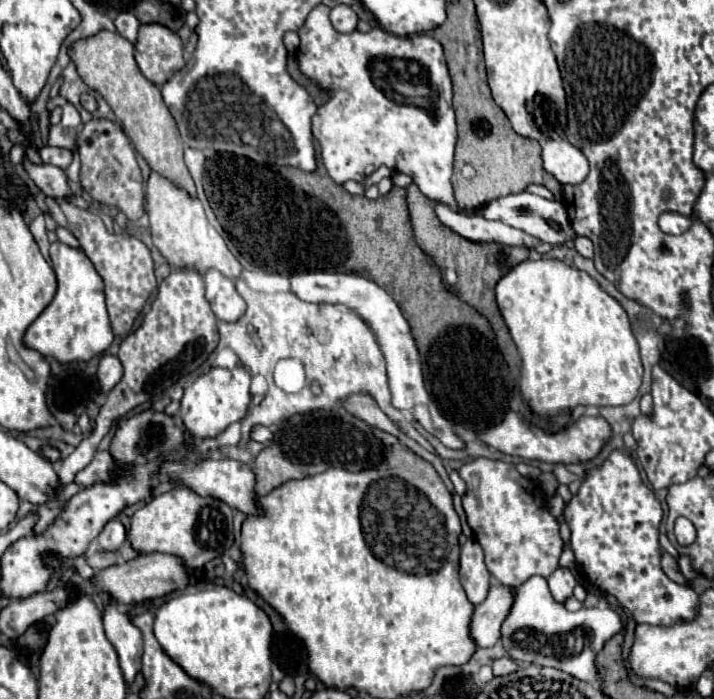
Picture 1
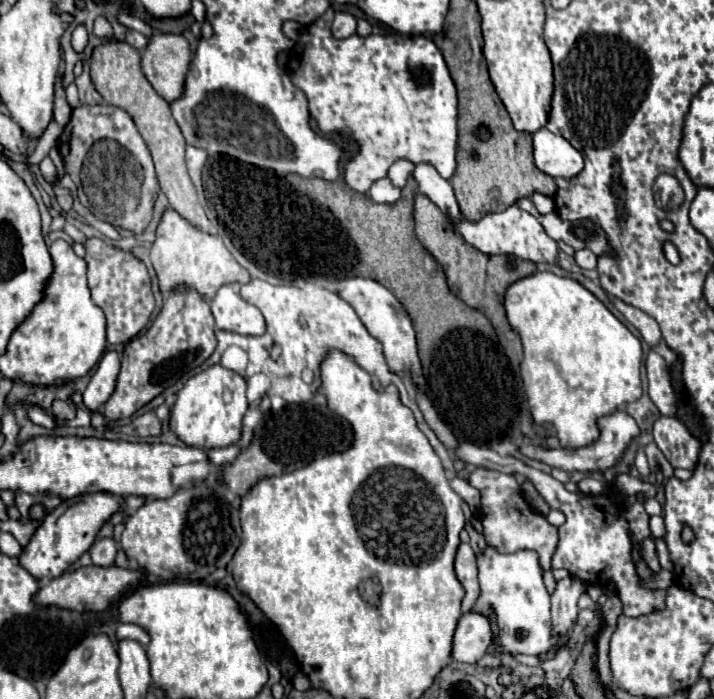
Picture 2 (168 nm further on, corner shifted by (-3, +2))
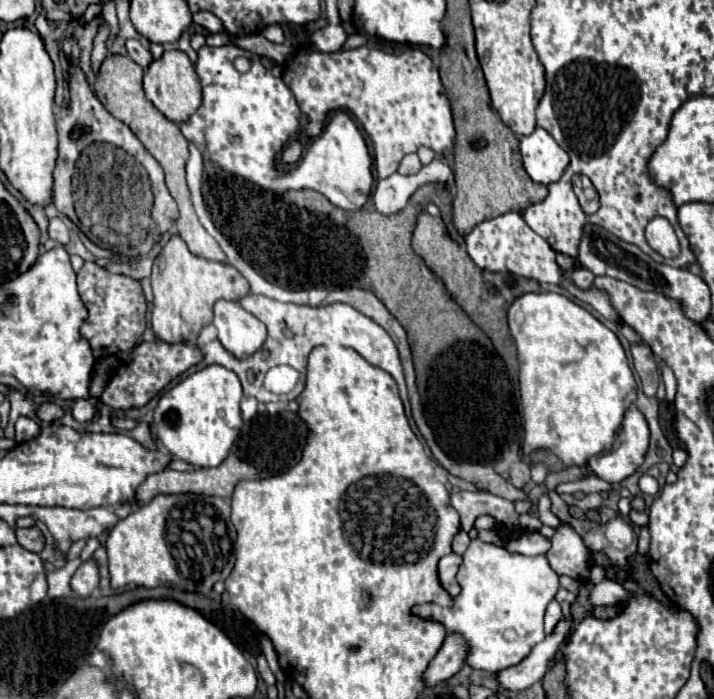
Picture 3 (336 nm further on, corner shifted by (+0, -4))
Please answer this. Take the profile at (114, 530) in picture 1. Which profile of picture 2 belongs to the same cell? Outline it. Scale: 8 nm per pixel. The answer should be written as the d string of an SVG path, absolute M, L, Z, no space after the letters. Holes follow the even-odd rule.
M110 536L110 538L98 538L94 542L94 546L90 548L90 556L92 556L92 562L96 566L112 566L114 564L114 558L116 558L116 540Z

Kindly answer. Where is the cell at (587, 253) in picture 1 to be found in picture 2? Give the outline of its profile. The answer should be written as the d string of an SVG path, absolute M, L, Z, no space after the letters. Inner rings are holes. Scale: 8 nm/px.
M588 248L578 250L578 252L574 254L574 258L576 258L578 266L584 268L584 270L592 270L592 268L596 268L596 260L598 260L598 256L596 256L592 250L588 250Z

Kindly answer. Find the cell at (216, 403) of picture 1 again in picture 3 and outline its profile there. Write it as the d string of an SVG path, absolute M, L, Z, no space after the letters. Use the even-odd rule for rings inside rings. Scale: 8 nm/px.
M215 364L197 370L161 396L153 410L153 434L177 460L195 468L219 466L229 454L243 424L239 410L241 398L241 382L231 370Z

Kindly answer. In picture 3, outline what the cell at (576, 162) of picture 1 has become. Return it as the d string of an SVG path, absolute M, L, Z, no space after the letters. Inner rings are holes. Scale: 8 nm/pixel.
M535 128L529 136L523 136L519 140L519 152L525 172L539 184L557 182L569 164L567 152L543 128Z

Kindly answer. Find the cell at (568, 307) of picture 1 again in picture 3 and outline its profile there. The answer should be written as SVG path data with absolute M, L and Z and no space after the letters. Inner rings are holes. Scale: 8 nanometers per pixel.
M523 294L509 306L509 328L517 346L523 406L523 456L537 448L551 450L565 466L587 466L589 458L611 450L625 410L637 398L637 386L617 336L573 300L553 294Z

